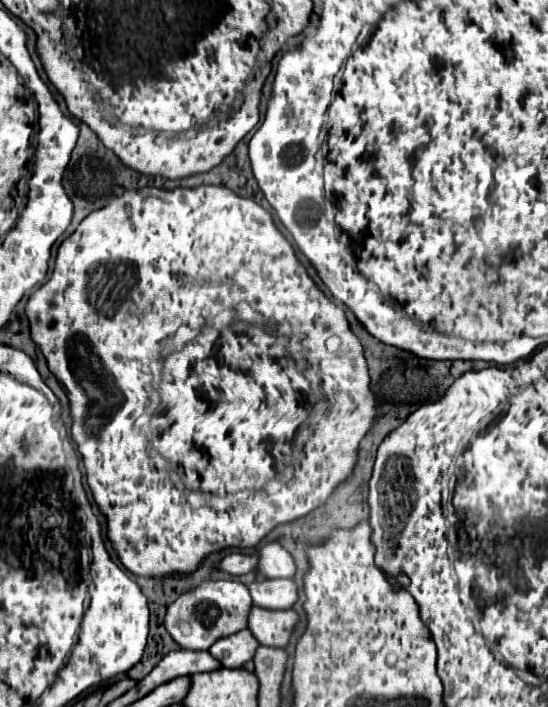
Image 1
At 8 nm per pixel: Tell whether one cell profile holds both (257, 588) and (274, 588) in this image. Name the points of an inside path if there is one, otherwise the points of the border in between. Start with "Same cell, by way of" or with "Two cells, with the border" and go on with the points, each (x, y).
Same cell, by way of (265, 585)

